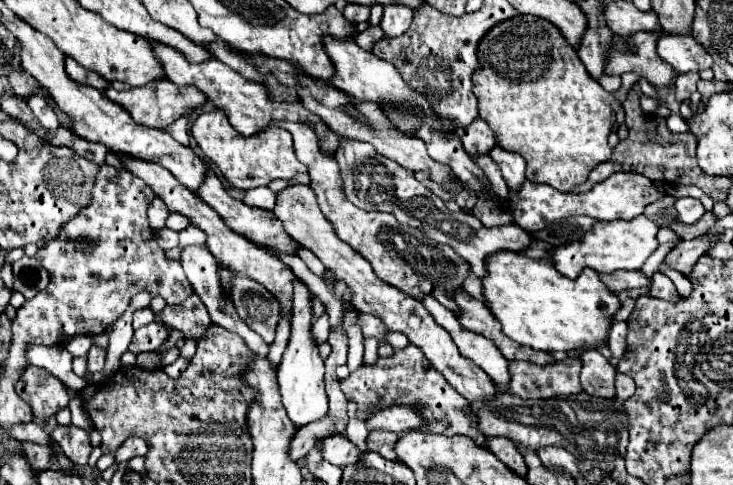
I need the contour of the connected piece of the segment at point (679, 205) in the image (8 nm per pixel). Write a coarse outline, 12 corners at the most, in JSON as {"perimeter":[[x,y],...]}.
{"perimeter":[[678,198],[676,222],[694,224],[706,212],[696,198]]}

